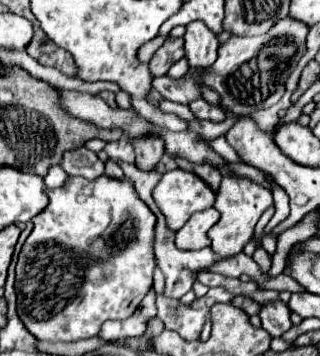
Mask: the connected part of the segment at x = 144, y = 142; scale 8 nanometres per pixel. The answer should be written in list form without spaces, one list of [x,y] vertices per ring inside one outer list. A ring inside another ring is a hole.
[[[144,135],[132,139],[132,147],[136,151],[136,165],[140,169],[154,169],[164,153],[164,143],[158,135]]]

